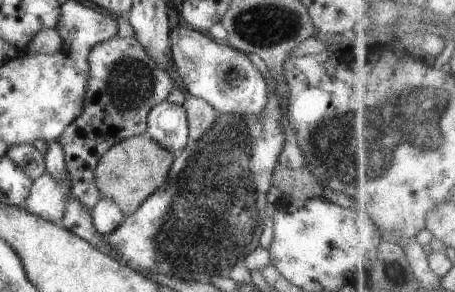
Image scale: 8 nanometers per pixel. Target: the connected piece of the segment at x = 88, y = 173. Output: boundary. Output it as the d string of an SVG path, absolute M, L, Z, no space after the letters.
M134 36L113 37L91 49L89 80L81 116L77 116L77 120L73 120L57 140L73 182L73 198L89 212L101 198L95 180L95 168L101 156L126 138L145 135L151 108L165 101L173 88L176 86L171 76L157 68L153 58L141 48Z

